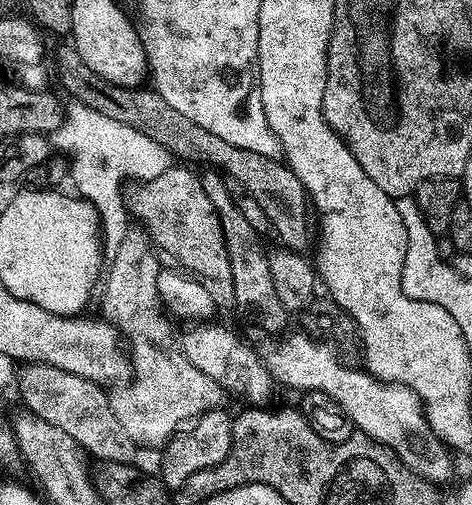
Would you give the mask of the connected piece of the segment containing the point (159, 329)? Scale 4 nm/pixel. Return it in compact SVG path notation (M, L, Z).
M140 224L129 225L126 236L122 236L122 244L118 244L118 252L110 260L109 266L112 267L109 270L107 267L103 279L103 317L127 338L131 351L136 352L138 359L138 377L125 385L119 391L120 395L116 394L111 399L112 406L119 423L140 448L163 447L185 424L208 410L221 409L226 398L226 392L215 380L190 364L178 345L177 335L176 338L172 335L171 326L160 315L162 310L158 305L156 281L162 263L156 259L156 254L157 247L147 229Z

